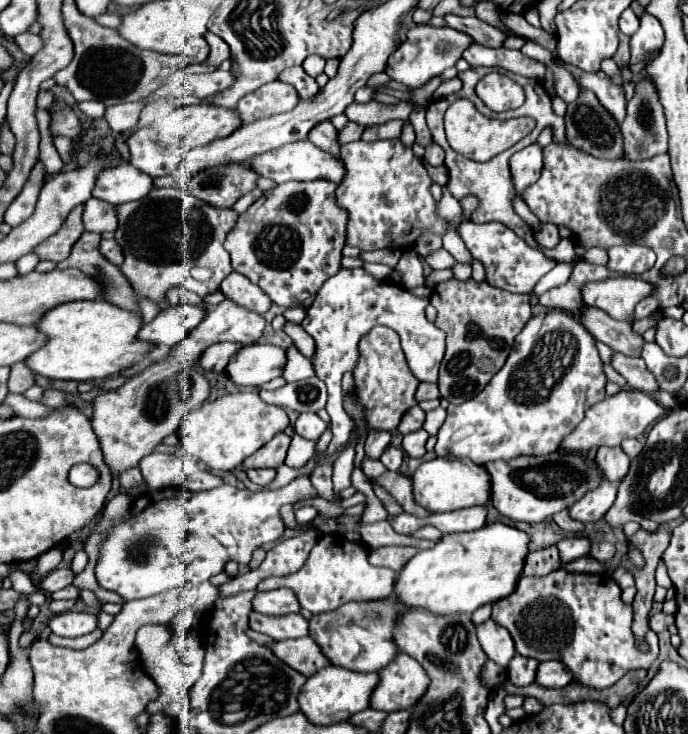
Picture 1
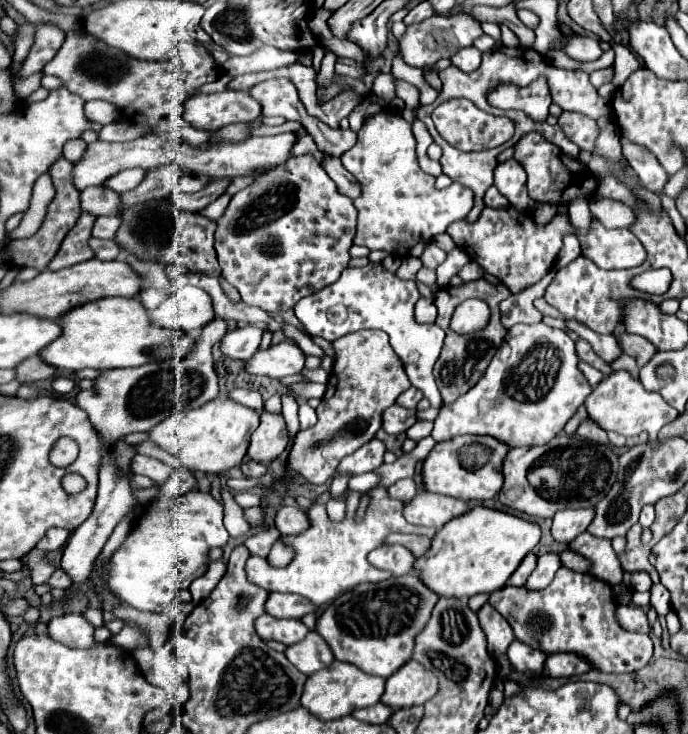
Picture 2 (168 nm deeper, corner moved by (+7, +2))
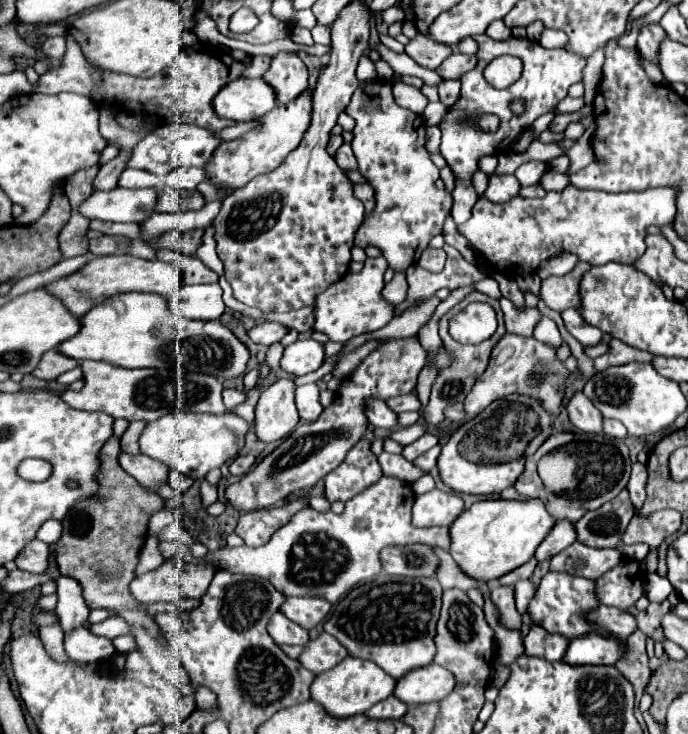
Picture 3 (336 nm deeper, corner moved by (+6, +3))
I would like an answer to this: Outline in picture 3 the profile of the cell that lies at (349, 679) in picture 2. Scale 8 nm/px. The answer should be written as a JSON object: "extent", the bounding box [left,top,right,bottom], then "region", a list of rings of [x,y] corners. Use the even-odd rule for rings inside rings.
{"extent":[310,656,396,718],"region":[[[348,656],[336,668],[318,674],[310,690],[312,690],[312,700],[322,704],[332,716],[348,718],[368,712],[374,704],[388,698],[394,692],[394,688],[396,688],[396,680],[390,674],[386,674],[380,666],[376,666],[370,660]]]}

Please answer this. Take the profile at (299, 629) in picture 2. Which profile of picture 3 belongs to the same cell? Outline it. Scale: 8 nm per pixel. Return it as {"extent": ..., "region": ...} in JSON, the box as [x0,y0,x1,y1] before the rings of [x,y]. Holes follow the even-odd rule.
{"extent":[268,612,308,644],"region":[[[276,612],[268,622],[268,634],[274,638],[276,644],[308,644],[308,632],[288,620],[282,612]]]}

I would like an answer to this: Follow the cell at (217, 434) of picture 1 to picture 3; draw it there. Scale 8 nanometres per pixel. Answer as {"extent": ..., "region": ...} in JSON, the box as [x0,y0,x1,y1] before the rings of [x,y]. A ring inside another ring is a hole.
{"extent":[140,410,248,480],"region":[[[188,410],[170,412],[154,422],[148,422],[140,436],[140,452],[166,464],[170,470],[178,470],[194,480],[202,480],[208,470],[232,460],[244,446],[248,422],[236,414],[196,414]]]}

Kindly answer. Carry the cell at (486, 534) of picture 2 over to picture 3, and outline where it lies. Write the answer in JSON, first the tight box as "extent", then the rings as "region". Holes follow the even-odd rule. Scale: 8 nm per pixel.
{"extent":[450,500,556,582],"region":[[[482,500],[464,510],[450,526],[450,554],[468,576],[490,582],[526,564],[554,524],[556,518],[548,514],[542,500]]]}

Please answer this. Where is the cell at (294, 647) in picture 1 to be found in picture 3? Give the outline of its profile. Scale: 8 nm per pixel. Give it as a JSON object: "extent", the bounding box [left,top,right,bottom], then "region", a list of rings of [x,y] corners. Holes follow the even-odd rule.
{"extent":[298,632,348,668],"region":[[[320,632],[320,636],[306,644],[304,654],[298,658],[304,668],[334,668],[348,656],[348,650],[330,634]]]}

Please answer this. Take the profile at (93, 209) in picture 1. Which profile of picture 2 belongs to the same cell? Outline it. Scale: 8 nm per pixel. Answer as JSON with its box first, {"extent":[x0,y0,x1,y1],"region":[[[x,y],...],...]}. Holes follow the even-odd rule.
{"extent":[81,187,119,217],"region":[[[87,187],[81,193],[81,209],[95,217],[119,215],[119,195],[107,187]]]}

